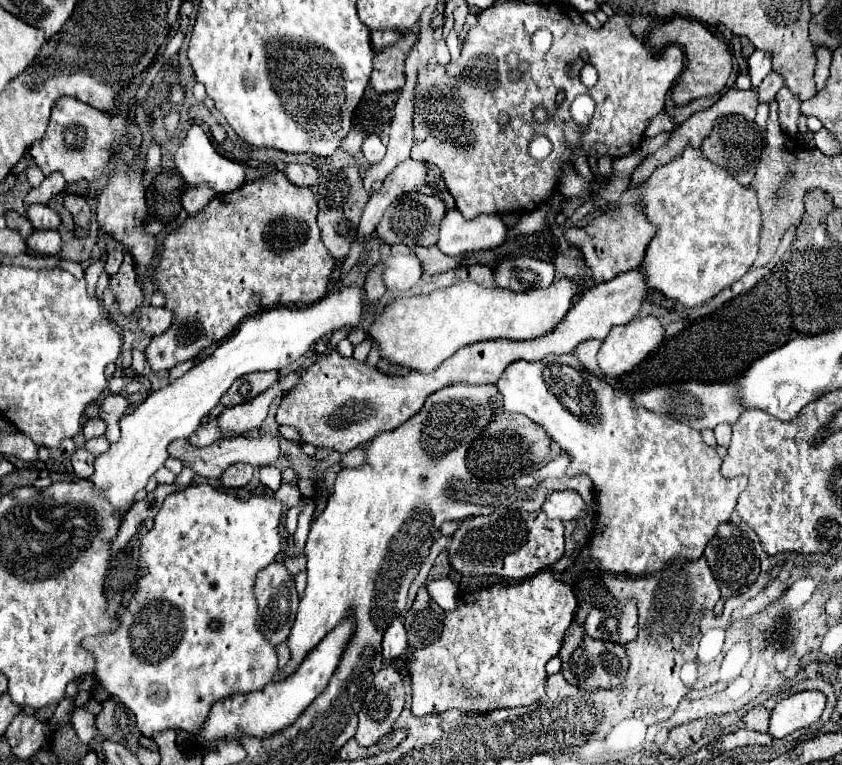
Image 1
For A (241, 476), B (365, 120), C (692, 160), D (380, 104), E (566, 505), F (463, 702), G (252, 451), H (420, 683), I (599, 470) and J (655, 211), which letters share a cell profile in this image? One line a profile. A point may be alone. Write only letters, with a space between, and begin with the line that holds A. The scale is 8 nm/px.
A
B D
C J
E
F H
G
I

